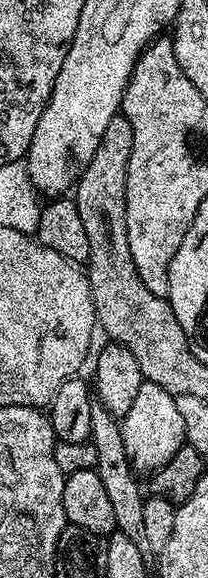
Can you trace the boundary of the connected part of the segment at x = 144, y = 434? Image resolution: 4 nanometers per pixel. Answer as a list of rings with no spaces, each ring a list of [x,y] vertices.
[[[145,382],[138,388],[138,396],[134,396],[134,404],[130,412],[120,422],[122,445],[126,447],[126,460],[130,460],[137,475],[148,476],[161,470],[169,460],[186,444],[182,412],[178,412],[176,395],[166,392],[166,388],[158,388],[158,384]]]

